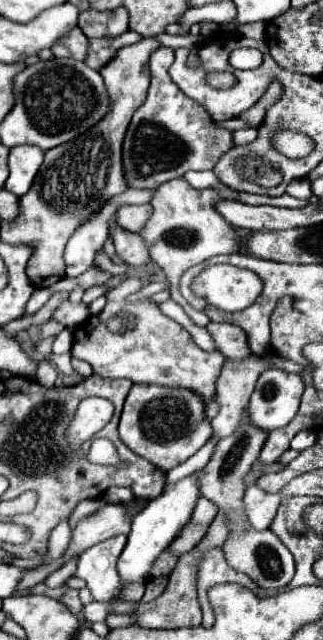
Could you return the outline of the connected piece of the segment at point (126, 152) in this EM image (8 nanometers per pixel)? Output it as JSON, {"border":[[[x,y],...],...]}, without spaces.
{"border":[[[159,48],[151,54],[149,68],[151,68],[151,86],[145,104],[133,114],[133,120],[129,124],[125,144],[123,144],[123,166],[125,176],[131,188],[159,188],[163,182],[169,182],[173,178],[181,178],[189,170],[213,170],[219,162],[219,156],[223,156],[227,150],[231,150],[233,144],[233,132],[219,128],[215,120],[209,118],[207,110],[187,98],[177,84],[169,78],[169,66],[173,64],[173,50],[171,48]]]}

